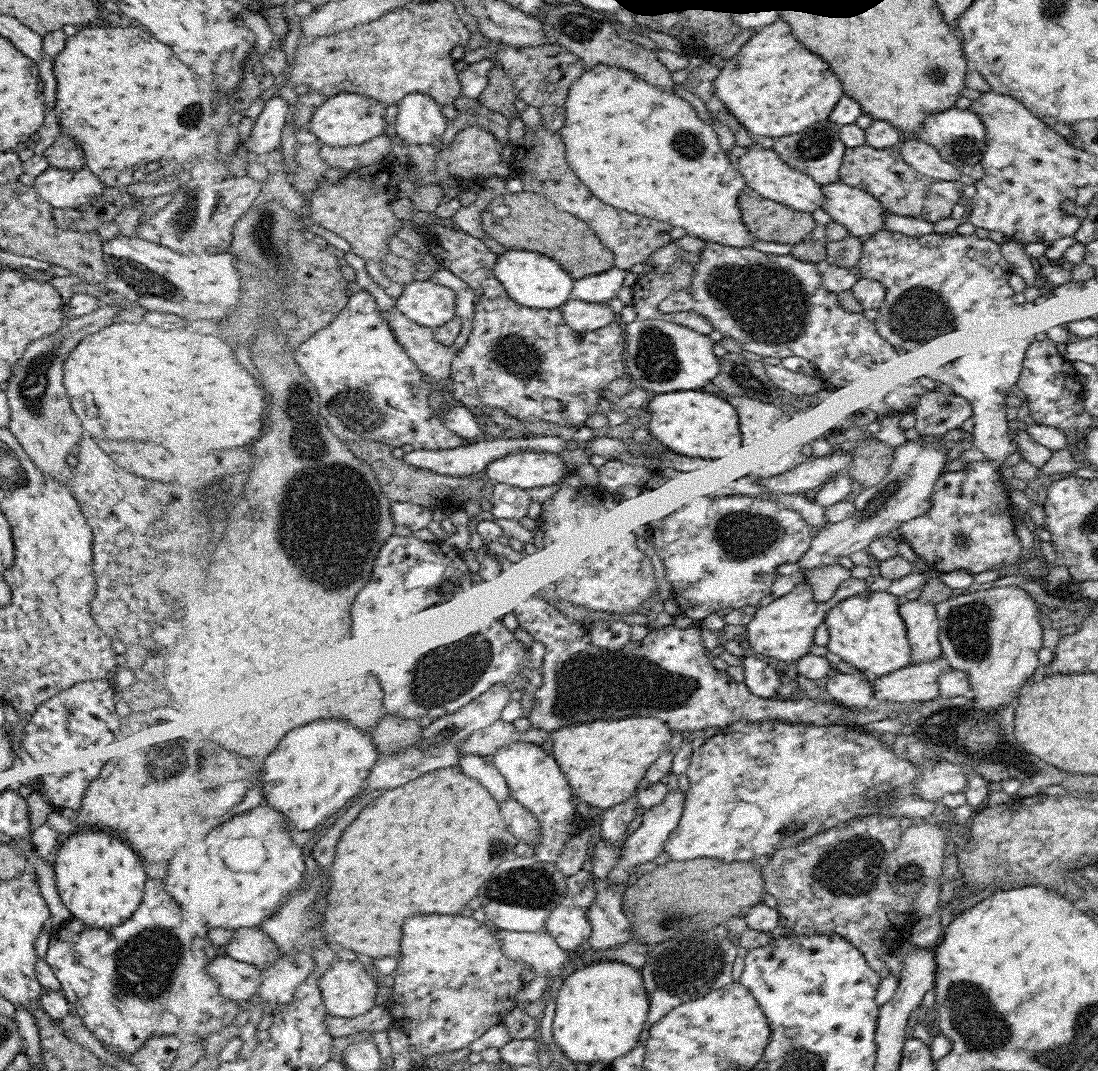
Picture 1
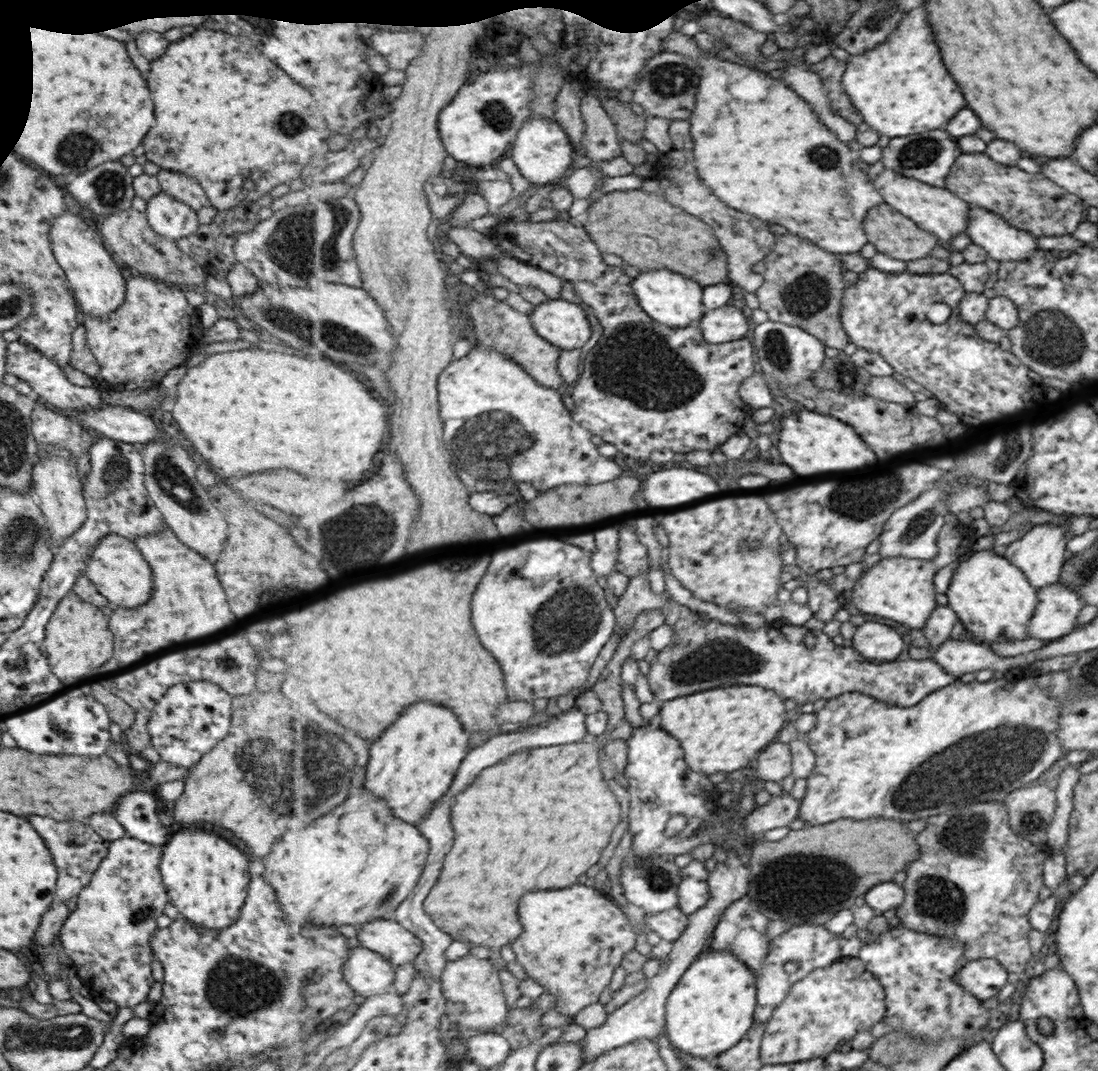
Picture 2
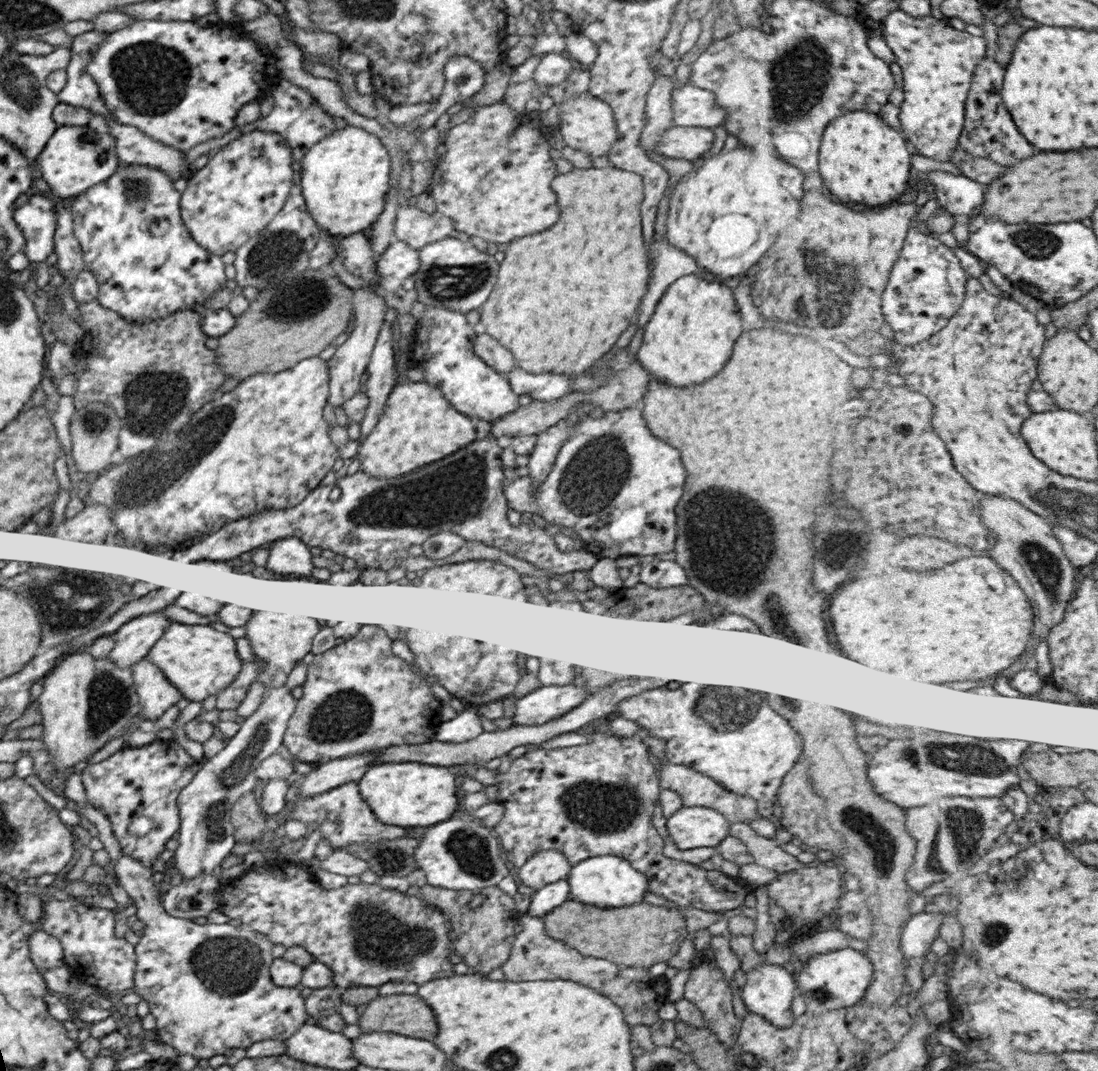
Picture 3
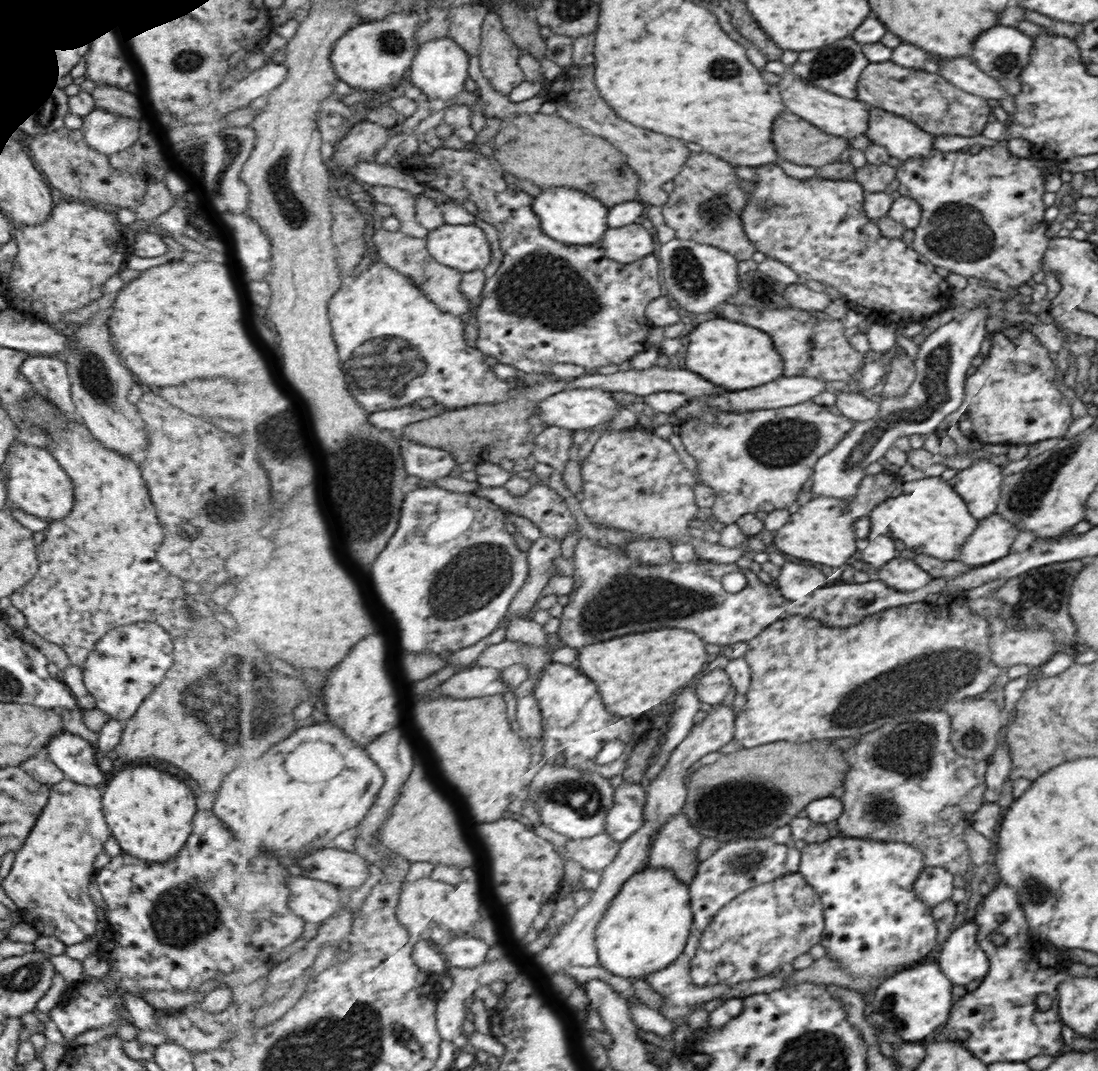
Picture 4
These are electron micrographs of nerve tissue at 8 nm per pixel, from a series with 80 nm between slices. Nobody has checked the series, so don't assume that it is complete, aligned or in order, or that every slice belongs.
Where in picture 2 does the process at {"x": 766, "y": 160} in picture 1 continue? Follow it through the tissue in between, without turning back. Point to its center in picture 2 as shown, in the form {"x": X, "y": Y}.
{"x": 937, "y": 210}

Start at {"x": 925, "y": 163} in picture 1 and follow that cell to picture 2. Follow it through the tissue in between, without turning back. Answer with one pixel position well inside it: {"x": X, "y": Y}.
{"x": 1084, "y": 185}

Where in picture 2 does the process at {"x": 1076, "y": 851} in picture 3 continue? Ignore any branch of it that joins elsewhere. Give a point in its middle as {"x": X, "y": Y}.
{"x": 187, "y": 189}

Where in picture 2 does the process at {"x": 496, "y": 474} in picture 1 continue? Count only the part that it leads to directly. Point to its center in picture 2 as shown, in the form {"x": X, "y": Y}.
{"x": 685, "y": 490}

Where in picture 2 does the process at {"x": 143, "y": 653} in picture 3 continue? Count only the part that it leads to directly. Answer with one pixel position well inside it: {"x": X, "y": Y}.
{"x": 1058, "y": 608}

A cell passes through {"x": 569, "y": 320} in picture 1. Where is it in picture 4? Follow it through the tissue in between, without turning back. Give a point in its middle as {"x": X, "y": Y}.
{"x": 632, "y": 242}

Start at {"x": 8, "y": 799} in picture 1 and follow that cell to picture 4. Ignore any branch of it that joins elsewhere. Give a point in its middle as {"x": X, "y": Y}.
{"x": 74, "y": 756}

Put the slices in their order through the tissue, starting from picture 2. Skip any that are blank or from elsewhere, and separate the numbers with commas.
2, 4, 3, 1

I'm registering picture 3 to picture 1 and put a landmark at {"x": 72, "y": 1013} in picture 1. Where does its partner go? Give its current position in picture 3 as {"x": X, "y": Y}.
{"x": 851, "y": 30}

